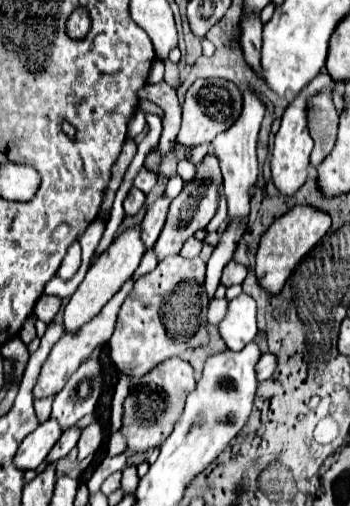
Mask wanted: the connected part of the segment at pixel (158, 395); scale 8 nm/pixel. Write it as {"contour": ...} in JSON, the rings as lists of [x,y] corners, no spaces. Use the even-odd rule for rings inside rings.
{"contour":[[[171,357],[159,363],[147,375],[137,379],[131,385],[129,397],[125,399],[125,413],[123,413],[123,427],[121,427],[121,433],[127,437],[129,449],[141,453],[159,447],[173,431],[173,423],[183,413],[185,397],[193,389],[195,389],[193,367],[179,357]]]}

